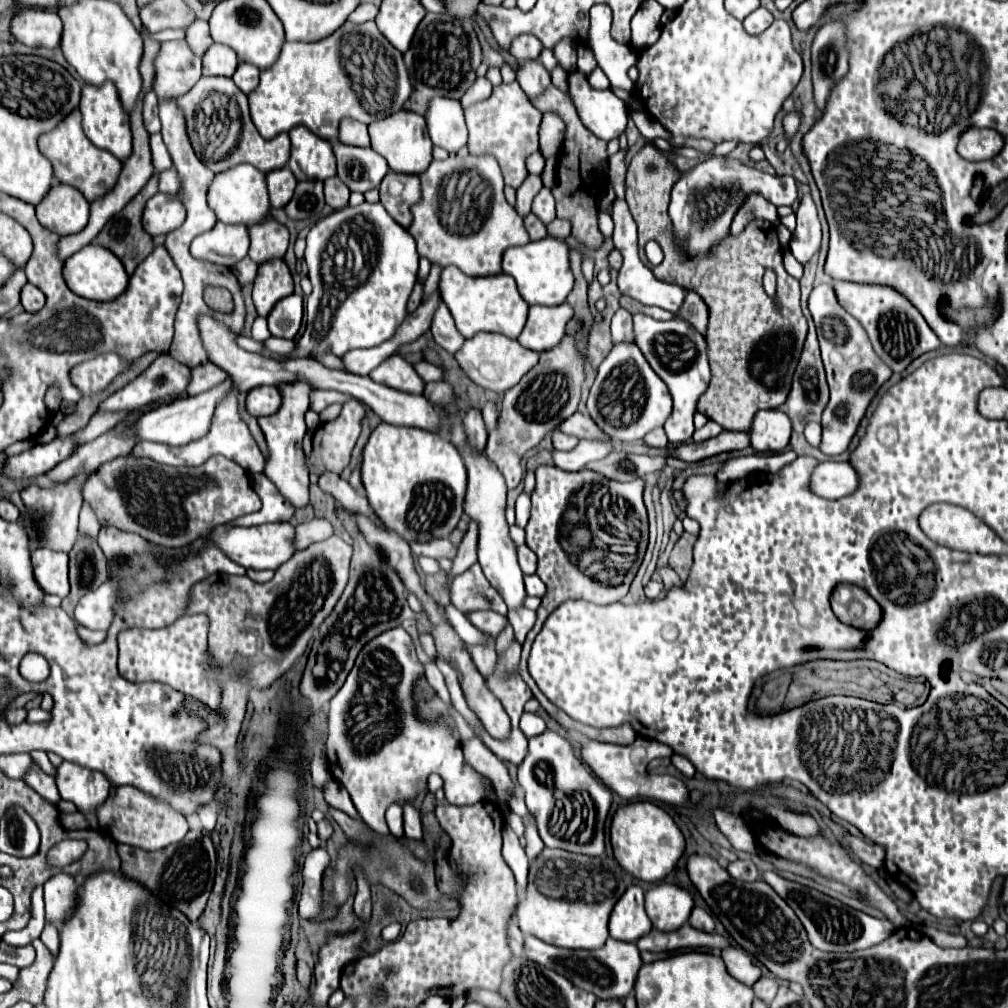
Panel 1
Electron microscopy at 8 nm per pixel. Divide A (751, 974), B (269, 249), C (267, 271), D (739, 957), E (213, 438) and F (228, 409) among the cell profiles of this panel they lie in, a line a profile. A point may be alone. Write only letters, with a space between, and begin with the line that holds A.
A D
B
C
E F

